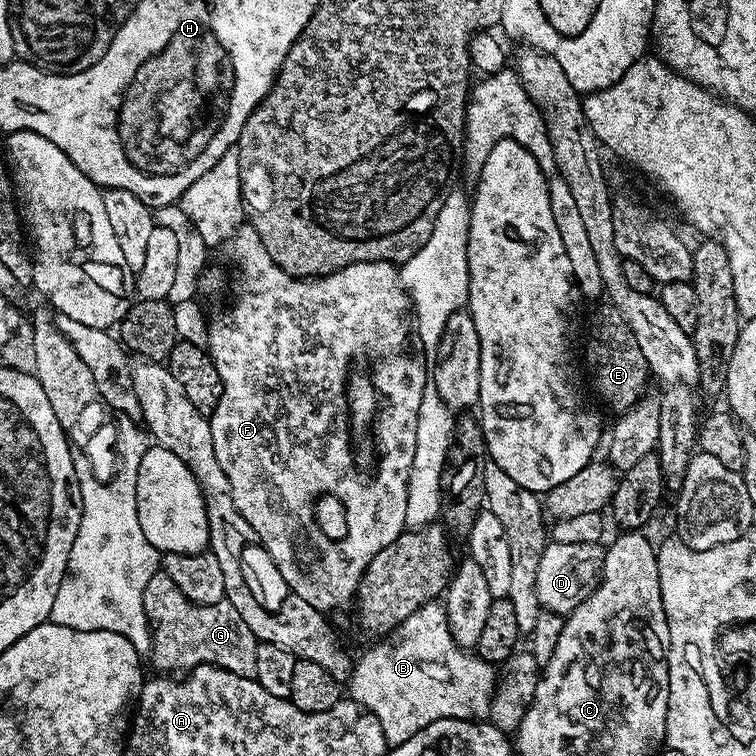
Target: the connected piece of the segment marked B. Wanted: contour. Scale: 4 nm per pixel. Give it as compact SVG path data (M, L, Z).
M429 602L410 614L389 640L389 644L373 643L376 645L355 661L350 677L351 699L372 713L388 745L414 738L430 722L489 715L498 683L497 669L454 642L443 603Z

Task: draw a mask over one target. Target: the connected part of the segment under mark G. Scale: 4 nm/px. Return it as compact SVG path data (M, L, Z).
M158 570L150 578L150 582L146 582L144 609L148 627L152 629L150 659L152 659L157 673L180 674L185 670L196 668L200 664L213 664L215 668L225 668L240 677L255 679L257 674L255 655L259 642L242 618L238 616L238 611L234 610L234 606L228 604L226 599L219 600L217 604L195 604L193 600L186 598L186 594L182 594L182 590L178 590L174 578L170 578L163 571Z

